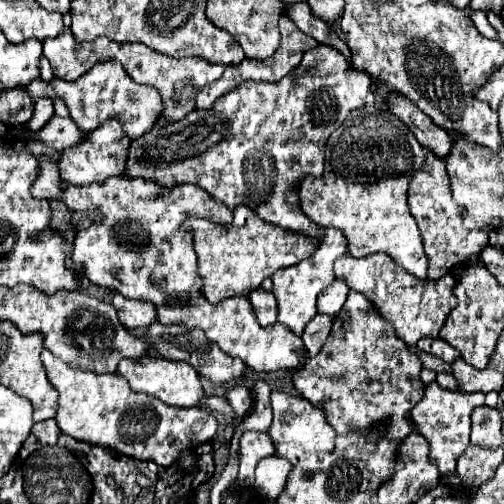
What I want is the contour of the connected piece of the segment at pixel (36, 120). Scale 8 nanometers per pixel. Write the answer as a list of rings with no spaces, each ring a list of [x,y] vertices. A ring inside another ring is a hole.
[[[41,98],[35,102],[35,112],[33,118],[25,124],[25,128],[31,128],[31,132],[35,128],[41,128],[41,124],[45,124],[45,120],[49,120],[53,116],[53,102],[47,98]]]

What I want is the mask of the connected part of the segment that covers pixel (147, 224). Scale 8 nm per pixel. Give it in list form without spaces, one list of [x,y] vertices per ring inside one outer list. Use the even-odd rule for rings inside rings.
[[[49,156],[39,158],[39,176],[31,184],[31,196],[41,200],[59,200],[73,212],[75,228],[73,260],[83,266],[85,278],[91,284],[115,290],[131,300],[149,300],[157,308],[159,324],[183,324],[201,328],[209,342],[215,342],[223,352],[243,360],[257,372],[297,370],[305,364],[303,340],[283,324],[263,328],[255,320],[249,298],[227,298],[211,304],[201,292],[197,256],[193,236],[183,228],[187,218],[207,218],[215,224],[231,224],[233,212],[227,206],[211,200],[197,184],[179,188],[159,188],[159,184],[143,178],[113,176],[105,184],[65,186]]]

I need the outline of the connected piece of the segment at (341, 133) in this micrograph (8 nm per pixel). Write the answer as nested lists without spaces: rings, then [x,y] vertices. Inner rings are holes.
[[[367,100],[365,106],[351,112],[347,120],[329,136],[327,140],[327,158],[325,172],[321,178],[307,178],[299,184],[299,204],[305,216],[321,228],[339,228],[347,242],[349,254],[355,258],[385,252],[409,274],[415,274],[421,280],[427,280],[427,254],[423,250],[423,240],[417,228],[415,218],[407,206],[407,186],[415,168],[425,160],[425,148],[417,142],[413,132],[383,104]]]

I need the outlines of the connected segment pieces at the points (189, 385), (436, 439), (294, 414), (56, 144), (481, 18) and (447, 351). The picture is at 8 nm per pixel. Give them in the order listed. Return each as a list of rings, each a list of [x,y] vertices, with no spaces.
[[[143,356],[139,362],[135,362],[135,360],[123,360],[119,364],[117,374],[123,376],[123,378],[127,378],[129,386],[135,392],[145,392],[149,396],[155,396],[155,398],[163,400],[169,406],[183,406],[183,408],[197,406],[205,398],[195,368],[189,366],[189,364],[185,364],[185,362],[173,362],[173,360],[165,360],[165,358]]]
[[[431,382],[423,394],[423,398],[413,406],[411,418],[419,434],[423,434],[431,444],[431,460],[439,466],[439,472],[455,472],[457,458],[469,446],[471,432],[471,412],[473,408],[485,402],[485,394],[467,394],[467,392],[451,392],[441,388],[437,382]]]
[[[273,390],[271,404],[273,404],[273,424],[269,428],[269,436],[275,442],[275,456],[287,458],[295,468],[301,468],[305,472],[315,470],[319,458],[331,452],[337,436],[337,432],[327,422],[323,408],[311,404],[301,396],[285,394],[281,390]]]
[[[53,116],[39,132],[27,134],[25,140],[27,142],[39,140],[53,150],[63,150],[63,148],[71,148],[75,144],[81,144],[83,136],[87,136],[87,134],[71,118]]]
[[[477,10],[477,12],[471,12],[471,20],[473,20],[475,28],[477,28],[483,36],[487,36],[487,38],[497,38],[497,32],[495,32],[495,28],[489,24],[485,12],[479,12],[479,10]]]
[[[423,338],[417,342],[417,348],[425,350],[425,352],[431,352],[435,356],[439,356],[443,362],[447,364],[453,364],[455,360],[459,360],[459,352],[455,348],[451,348],[451,344],[447,344],[445,340],[441,338]]]

